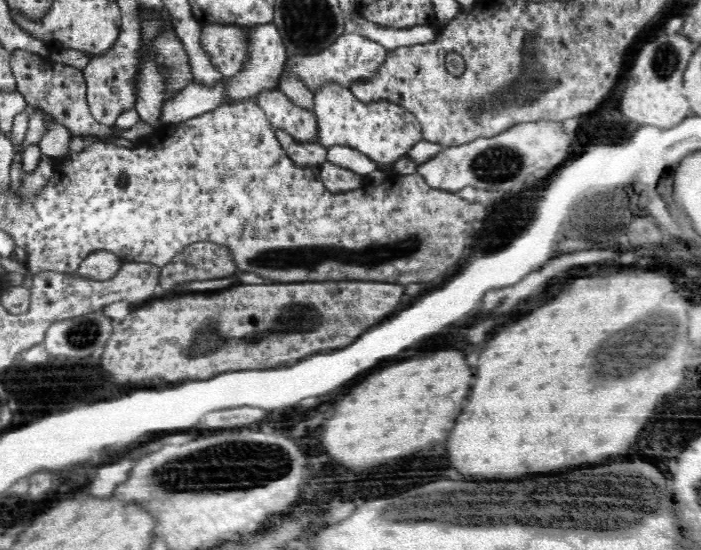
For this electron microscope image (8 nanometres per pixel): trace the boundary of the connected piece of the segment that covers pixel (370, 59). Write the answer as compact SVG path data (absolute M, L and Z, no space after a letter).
M348 29L333 42L332 46L319 53L288 57L282 76L295 75L313 93L316 89L322 88L326 81L336 81L344 88L350 89L354 81L372 78L374 74L378 73L379 65L385 60L388 51L385 46L366 38L360 32Z

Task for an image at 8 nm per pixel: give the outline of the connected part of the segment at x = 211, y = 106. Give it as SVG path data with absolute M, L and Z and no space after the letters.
M226 80L212 86L192 82L169 100L165 100L160 109L158 120L164 123L182 123L205 112L210 112L226 102L224 84Z

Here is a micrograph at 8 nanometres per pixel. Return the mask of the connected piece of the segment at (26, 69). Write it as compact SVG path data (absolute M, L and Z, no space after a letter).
M22 50L11 53L9 63L17 82L17 90L24 95L29 109L48 111L55 122L66 126L73 136L119 138L111 129L112 126L100 124L92 116L86 98L87 84L81 70L64 63L56 63L52 59L48 65L48 62L40 58L40 55Z

